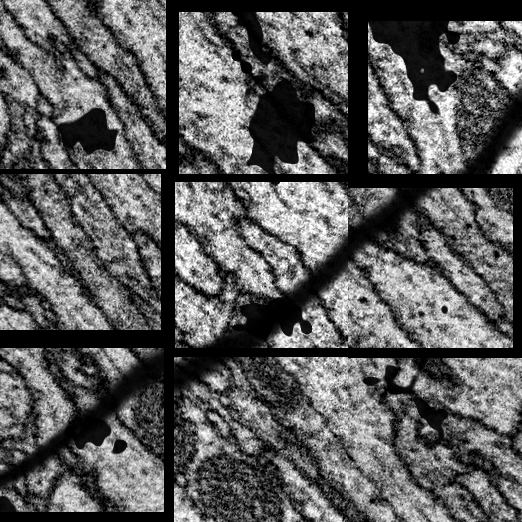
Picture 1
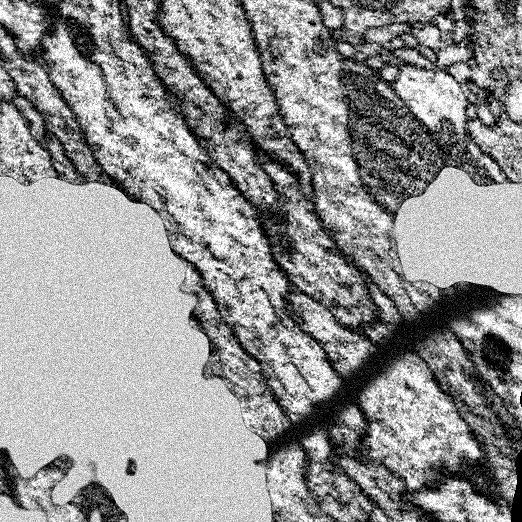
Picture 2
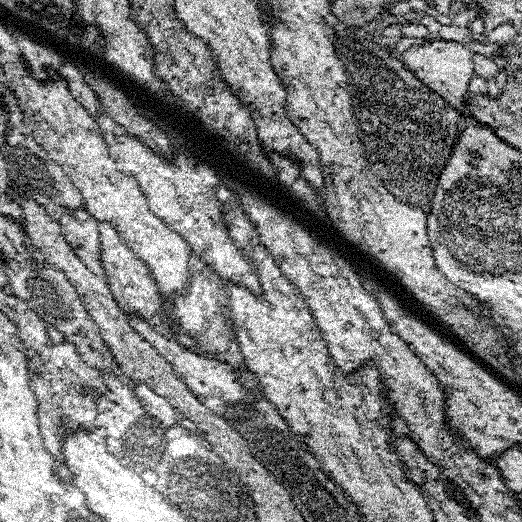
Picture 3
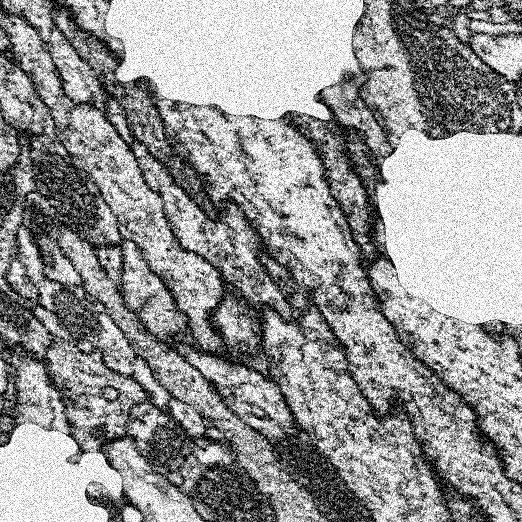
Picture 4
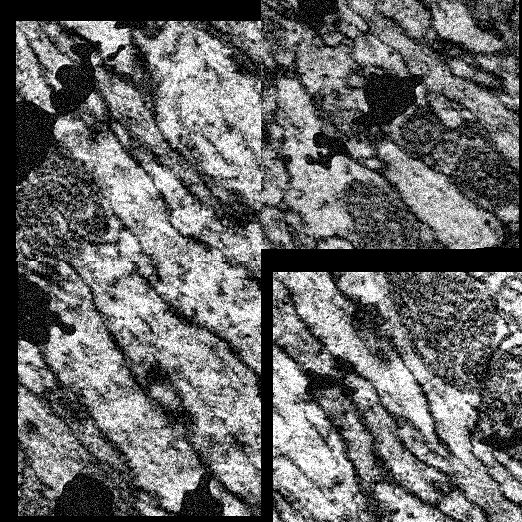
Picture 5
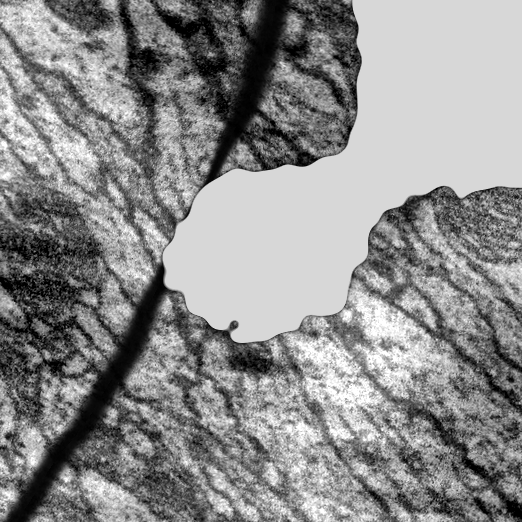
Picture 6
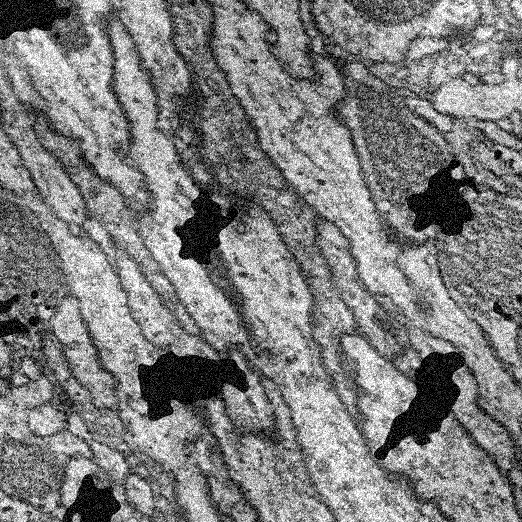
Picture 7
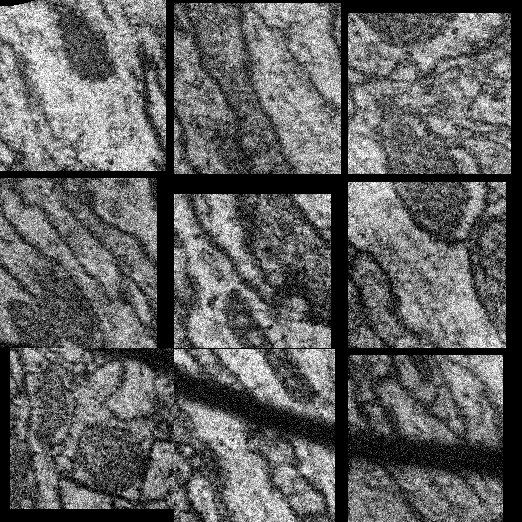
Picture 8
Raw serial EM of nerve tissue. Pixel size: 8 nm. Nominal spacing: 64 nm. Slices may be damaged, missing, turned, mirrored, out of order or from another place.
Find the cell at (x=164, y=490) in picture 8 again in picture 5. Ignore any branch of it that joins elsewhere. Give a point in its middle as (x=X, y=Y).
(x=416, y=132)

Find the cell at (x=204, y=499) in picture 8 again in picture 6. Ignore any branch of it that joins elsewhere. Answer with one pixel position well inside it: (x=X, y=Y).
(x=132, y=435)

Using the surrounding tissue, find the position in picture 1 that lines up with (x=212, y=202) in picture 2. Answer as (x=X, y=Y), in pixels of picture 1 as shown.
(x=305, y=186)

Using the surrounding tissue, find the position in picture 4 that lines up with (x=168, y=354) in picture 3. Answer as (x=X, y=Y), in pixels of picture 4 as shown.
(x=196, y=362)

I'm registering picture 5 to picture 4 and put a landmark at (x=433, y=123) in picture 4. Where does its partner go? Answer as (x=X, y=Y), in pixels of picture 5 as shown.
(x=415, y=333)

